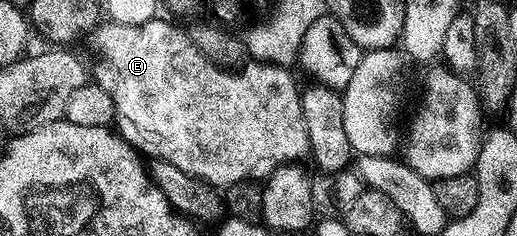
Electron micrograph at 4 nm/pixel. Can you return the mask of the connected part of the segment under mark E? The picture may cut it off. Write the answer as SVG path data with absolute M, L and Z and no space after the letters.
M163 17L142 25L104 21L91 32L91 39L92 51L96 54L92 67L90 63L91 78L106 89L114 103L115 130L141 156L178 165L182 173L205 179L217 189L227 189L231 183L267 180L280 166L295 164L309 154L306 121L300 104L302 91L296 88L289 68L259 61L235 73L215 67L192 43L187 30L167 23Z

